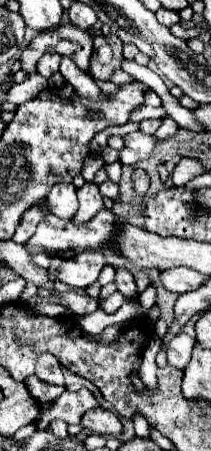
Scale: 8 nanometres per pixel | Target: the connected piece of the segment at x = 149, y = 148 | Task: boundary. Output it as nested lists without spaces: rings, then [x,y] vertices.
[[[139,133],[125,135],[125,153],[119,153],[119,161],[123,165],[135,165],[147,157],[151,157],[153,149],[157,145],[157,137]]]

